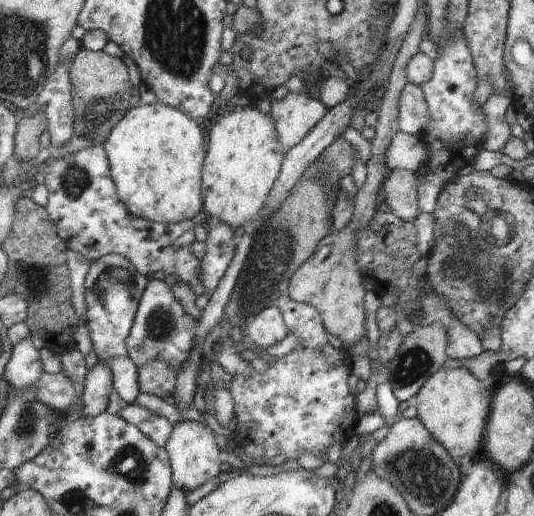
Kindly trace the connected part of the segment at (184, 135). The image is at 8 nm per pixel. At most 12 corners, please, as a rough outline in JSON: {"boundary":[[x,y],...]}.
{"boundary":[[139,105],[103,143],[126,209],[159,224],[202,211],[202,126]]}

